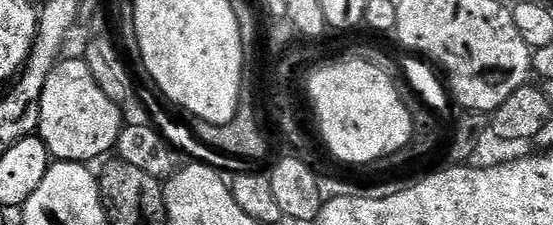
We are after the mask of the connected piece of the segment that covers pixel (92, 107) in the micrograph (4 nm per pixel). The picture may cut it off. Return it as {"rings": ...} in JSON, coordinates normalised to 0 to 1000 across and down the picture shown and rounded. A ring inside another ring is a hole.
{"rings":[[[116,262],[94,302],[83,351],[83,387],[76,387],[69,604],[99,711],[166,724],[172,698],[195,676],[201,684],[208,667],[217,582],[228,551],[226,524],[217,524],[217,489],[221,489],[219,471],[204,453],[192,409],[177,387],[154,267],[121,271]]]}

